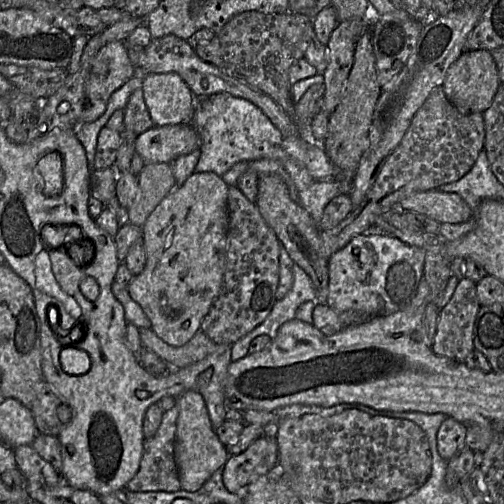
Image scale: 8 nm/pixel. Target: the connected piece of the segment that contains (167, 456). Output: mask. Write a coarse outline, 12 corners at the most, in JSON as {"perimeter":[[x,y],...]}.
{"perimeter":[[177,405],[144,439],[132,492],[182,489],[174,456]]}

